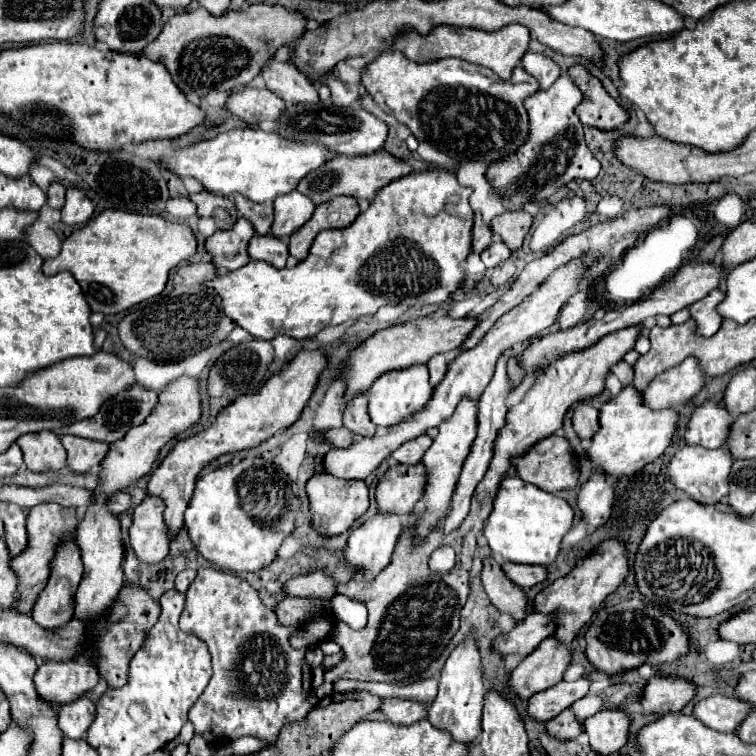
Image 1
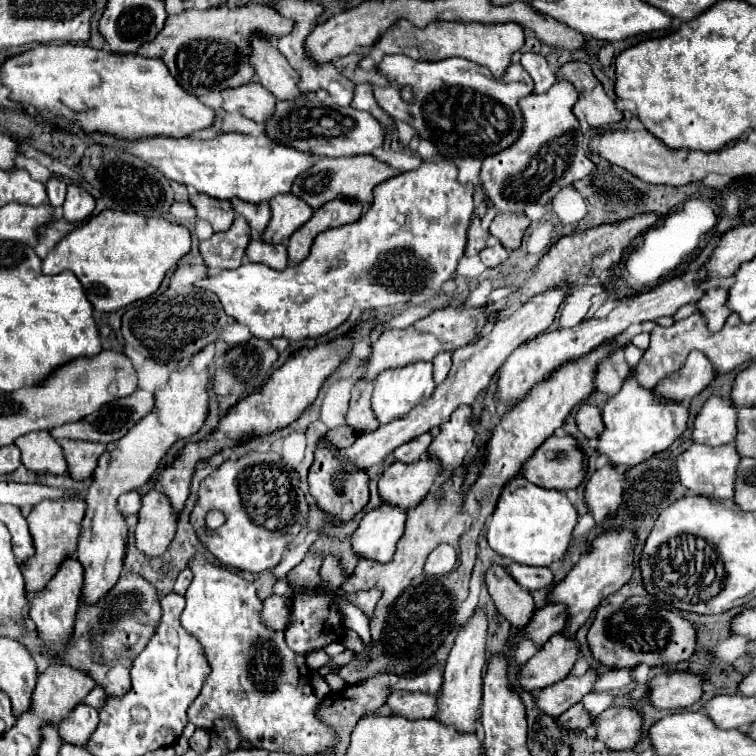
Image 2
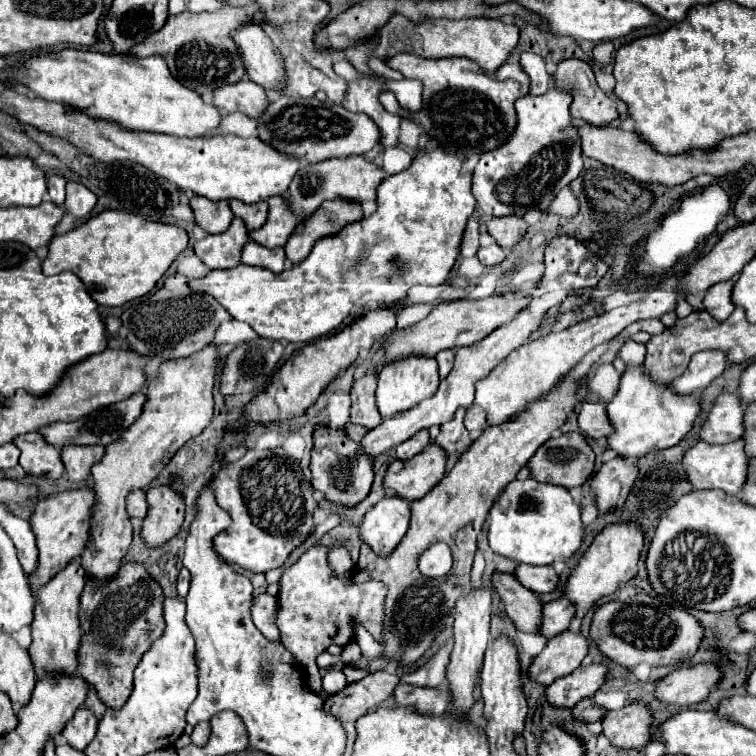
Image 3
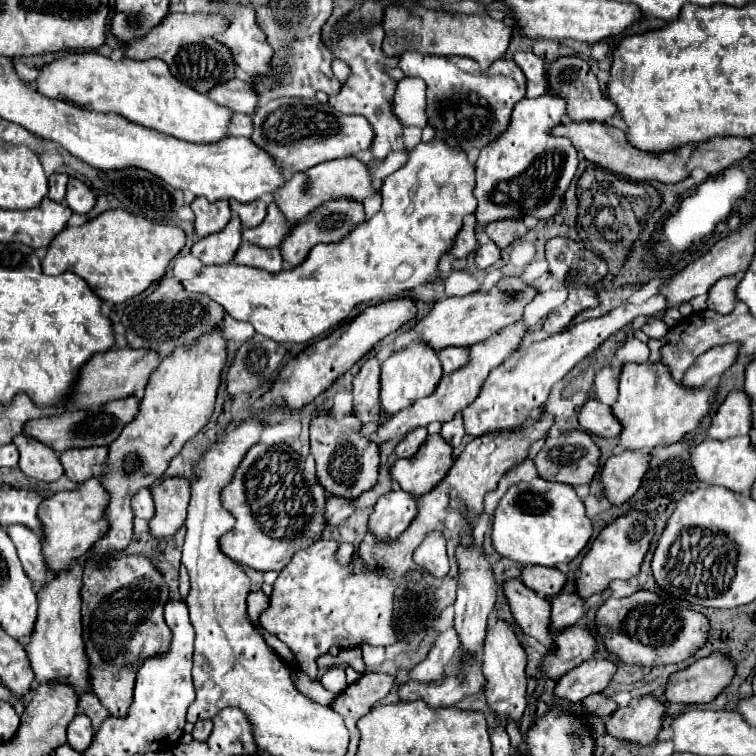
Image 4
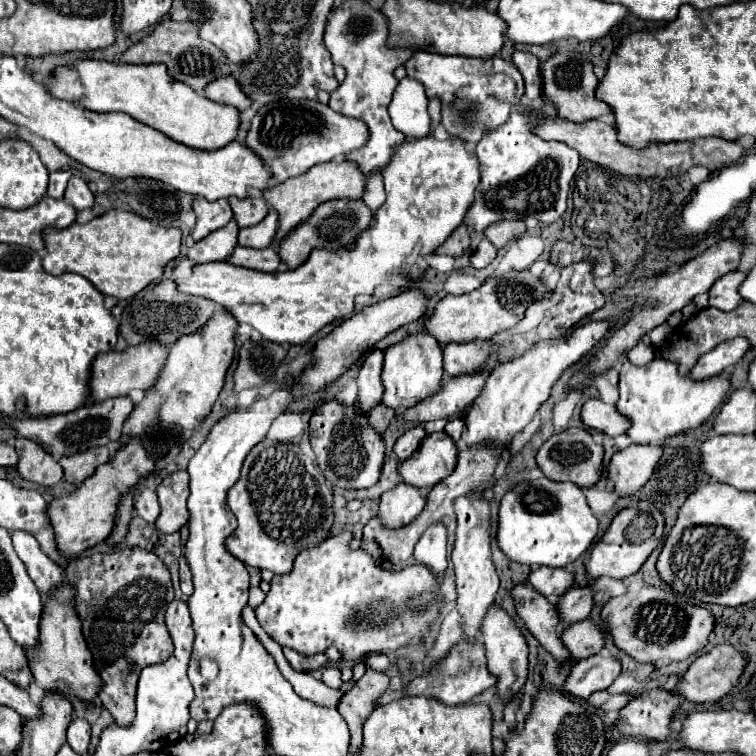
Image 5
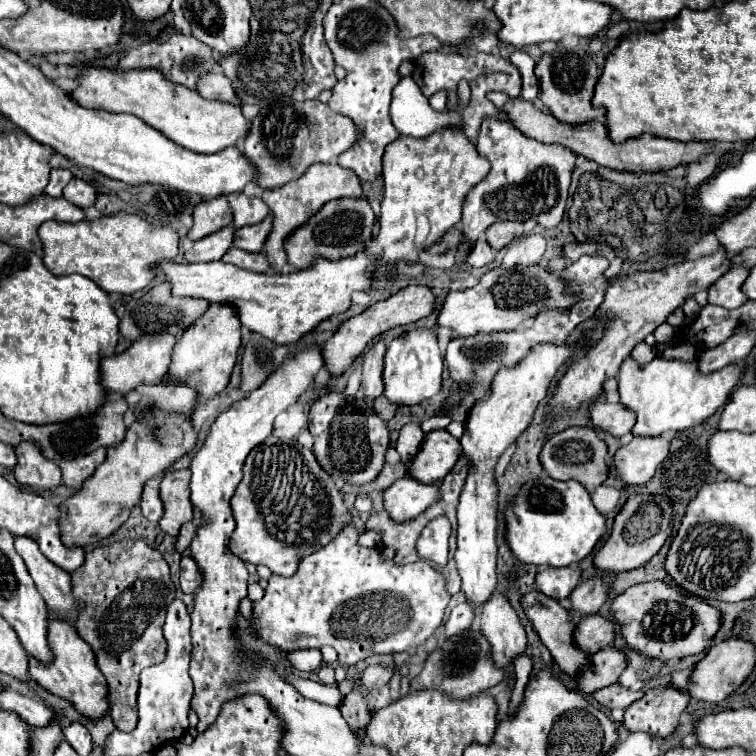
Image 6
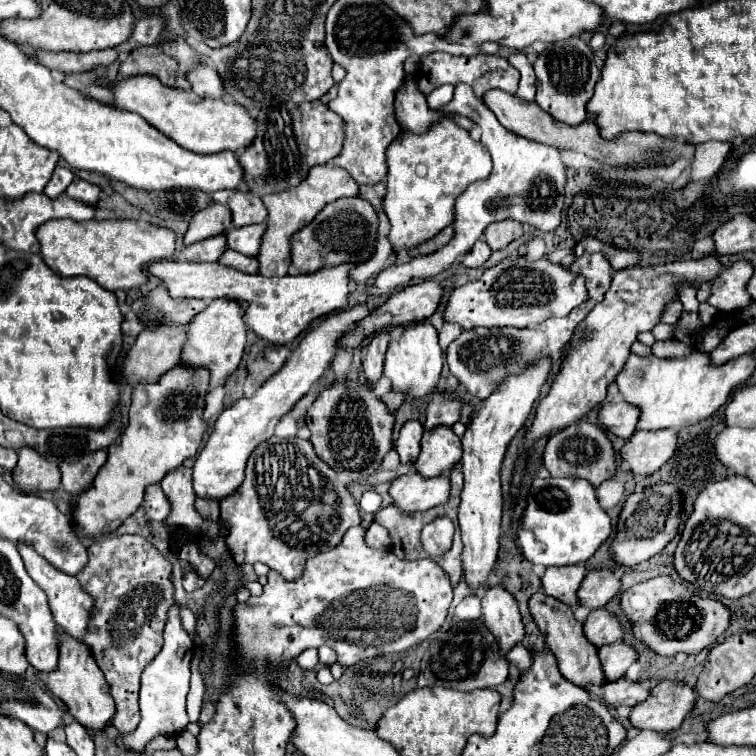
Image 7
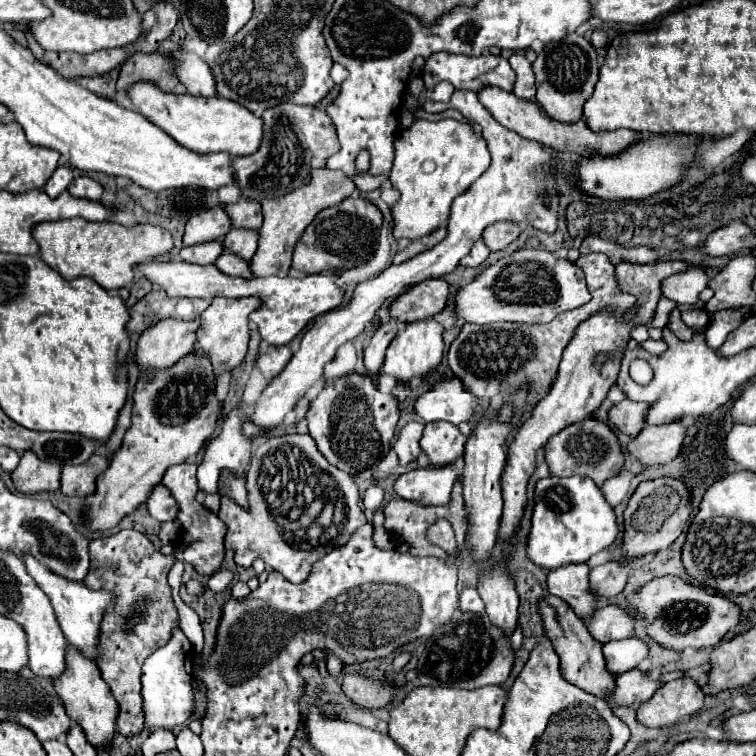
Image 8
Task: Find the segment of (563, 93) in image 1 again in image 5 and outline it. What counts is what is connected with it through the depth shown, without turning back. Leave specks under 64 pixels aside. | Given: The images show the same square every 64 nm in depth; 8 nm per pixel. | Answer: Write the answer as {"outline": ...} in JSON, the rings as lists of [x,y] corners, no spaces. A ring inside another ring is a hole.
{"outline":[[[542,110],[528,114],[512,112],[506,124],[484,134],[476,146],[476,156],[482,164],[482,180],[476,188],[472,206],[466,212],[470,228],[484,232],[498,220],[524,220],[534,216],[544,224],[556,222],[566,210],[570,182],[578,170],[580,156],[562,142],[546,142],[534,130],[536,116],[546,116]]]}

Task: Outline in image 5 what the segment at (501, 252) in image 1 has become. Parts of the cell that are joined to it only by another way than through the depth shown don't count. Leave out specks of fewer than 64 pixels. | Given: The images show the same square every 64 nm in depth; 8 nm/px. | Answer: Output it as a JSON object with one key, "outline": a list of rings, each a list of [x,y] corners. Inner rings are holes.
{"outline":[[[482,238],[480,244],[478,244],[478,248],[474,250],[474,254],[470,256],[470,266],[472,268],[486,268],[496,258],[496,252],[498,250],[492,246],[492,242],[486,240],[486,238]]]}

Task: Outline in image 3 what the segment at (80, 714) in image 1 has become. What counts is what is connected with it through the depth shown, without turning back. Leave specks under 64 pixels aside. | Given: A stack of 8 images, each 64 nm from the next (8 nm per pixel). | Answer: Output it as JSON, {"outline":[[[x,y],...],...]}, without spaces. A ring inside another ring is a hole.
{"outline":[[[80,708],[80,710],[76,710],[76,716],[66,724],[62,736],[76,750],[84,750],[92,742],[92,738],[94,738],[96,726],[98,726],[96,716],[90,710]]]}

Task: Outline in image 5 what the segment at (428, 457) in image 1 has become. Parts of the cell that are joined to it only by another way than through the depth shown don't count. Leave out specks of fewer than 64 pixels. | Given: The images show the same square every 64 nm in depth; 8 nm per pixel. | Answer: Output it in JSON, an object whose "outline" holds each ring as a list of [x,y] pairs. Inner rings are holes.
{"outline":[[[452,418],[452,420],[446,424],[446,434],[452,436],[454,442],[458,442],[458,440],[460,440],[460,434],[462,434],[462,428],[464,428],[462,420],[460,420],[460,418]]]}

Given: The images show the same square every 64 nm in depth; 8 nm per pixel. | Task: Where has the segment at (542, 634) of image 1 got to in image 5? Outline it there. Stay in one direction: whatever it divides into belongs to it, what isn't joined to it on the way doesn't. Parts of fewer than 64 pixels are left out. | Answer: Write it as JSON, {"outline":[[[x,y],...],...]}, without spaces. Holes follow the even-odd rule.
{"outline":[[[584,586],[584,588],[572,588],[568,590],[560,602],[560,616],[562,616],[562,626],[570,626],[574,622],[586,620],[594,608],[594,588]]]}

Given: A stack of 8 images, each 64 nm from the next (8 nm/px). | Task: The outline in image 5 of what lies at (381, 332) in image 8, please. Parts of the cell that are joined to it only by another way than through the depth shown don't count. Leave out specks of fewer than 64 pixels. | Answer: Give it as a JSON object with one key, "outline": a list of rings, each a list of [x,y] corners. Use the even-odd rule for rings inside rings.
{"outline":[[[374,348],[372,352],[366,354],[364,364],[360,368],[360,374],[358,374],[358,396],[360,398],[358,398],[358,402],[362,404],[364,412],[372,410],[382,400],[382,392],[384,392],[384,386],[380,380],[382,362],[384,362],[384,352]]]}

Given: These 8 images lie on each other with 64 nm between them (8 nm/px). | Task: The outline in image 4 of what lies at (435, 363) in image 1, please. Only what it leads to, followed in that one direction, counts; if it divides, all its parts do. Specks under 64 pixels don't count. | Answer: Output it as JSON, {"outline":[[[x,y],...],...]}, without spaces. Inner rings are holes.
{"outline":[[[448,346],[440,350],[440,360],[442,360],[444,374],[452,374],[456,368],[462,368],[468,364],[468,348]]]}

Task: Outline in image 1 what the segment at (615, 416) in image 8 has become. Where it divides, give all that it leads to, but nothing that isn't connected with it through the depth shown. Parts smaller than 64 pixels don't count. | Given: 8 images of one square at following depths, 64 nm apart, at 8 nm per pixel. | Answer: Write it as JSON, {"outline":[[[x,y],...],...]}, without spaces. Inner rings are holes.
{"outline":[[[578,404],[576,410],[574,410],[574,416],[572,416],[572,424],[574,424],[576,434],[582,440],[592,438],[600,428],[598,410],[594,406],[590,406],[590,404]]]}

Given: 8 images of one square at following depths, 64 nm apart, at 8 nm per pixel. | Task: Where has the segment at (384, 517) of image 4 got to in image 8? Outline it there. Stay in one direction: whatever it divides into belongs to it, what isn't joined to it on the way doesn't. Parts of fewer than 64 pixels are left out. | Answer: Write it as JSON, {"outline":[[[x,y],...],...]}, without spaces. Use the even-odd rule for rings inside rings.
{"outline":[[[454,464],[416,468],[402,474],[396,482],[396,494],[420,504],[446,504],[454,482],[460,478]]]}

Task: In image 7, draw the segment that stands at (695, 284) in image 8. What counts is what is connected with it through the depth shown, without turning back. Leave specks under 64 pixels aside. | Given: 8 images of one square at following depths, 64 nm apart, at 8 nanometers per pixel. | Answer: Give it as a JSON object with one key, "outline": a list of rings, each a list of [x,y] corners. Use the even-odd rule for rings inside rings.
{"outline":[[[682,282],[678,286],[678,300],[684,304],[686,312],[696,312],[698,310],[698,300],[696,300],[696,292],[698,288],[692,282]]]}

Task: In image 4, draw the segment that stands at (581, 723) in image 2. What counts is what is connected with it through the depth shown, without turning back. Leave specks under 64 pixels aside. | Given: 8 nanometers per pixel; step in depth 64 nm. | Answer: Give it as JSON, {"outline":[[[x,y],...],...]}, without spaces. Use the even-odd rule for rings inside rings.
{"outline":[[[602,692],[588,696],[588,698],[586,698],[582,704],[586,706],[586,710],[588,710],[588,712],[598,714],[598,716],[610,716],[610,714],[612,714],[612,712],[618,708],[618,704],[616,704],[612,698],[604,696]]]}

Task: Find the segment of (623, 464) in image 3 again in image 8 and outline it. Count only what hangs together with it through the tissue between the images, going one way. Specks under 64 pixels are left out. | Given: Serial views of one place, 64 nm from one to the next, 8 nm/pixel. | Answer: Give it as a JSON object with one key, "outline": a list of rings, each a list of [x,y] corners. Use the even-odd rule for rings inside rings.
{"outline":[[[682,422],[646,426],[628,446],[628,452],[646,466],[660,466],[678,456],[684,438],[686,426]]]}

